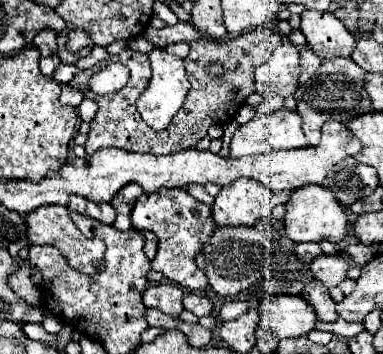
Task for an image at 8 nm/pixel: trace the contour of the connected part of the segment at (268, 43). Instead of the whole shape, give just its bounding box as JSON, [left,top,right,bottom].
[70,28,282,154]

